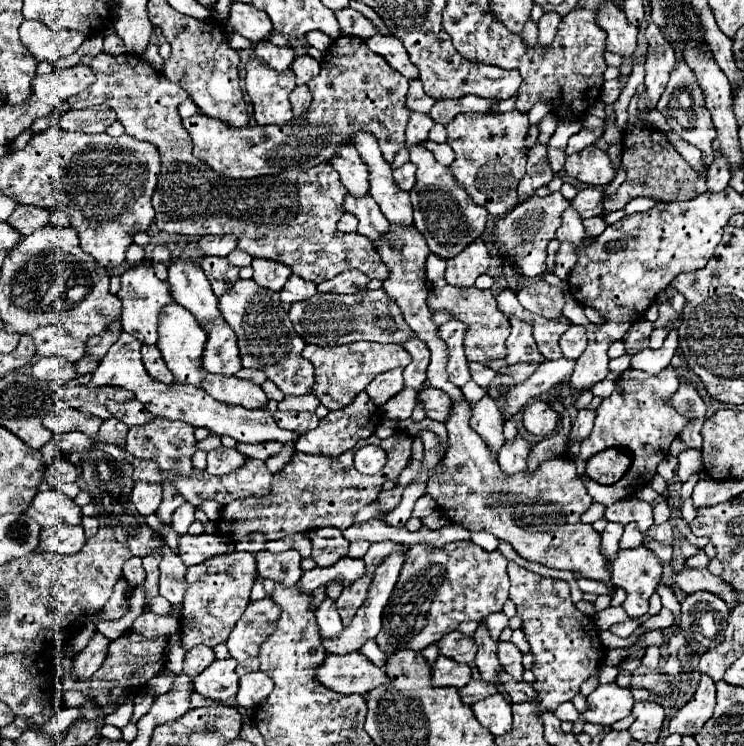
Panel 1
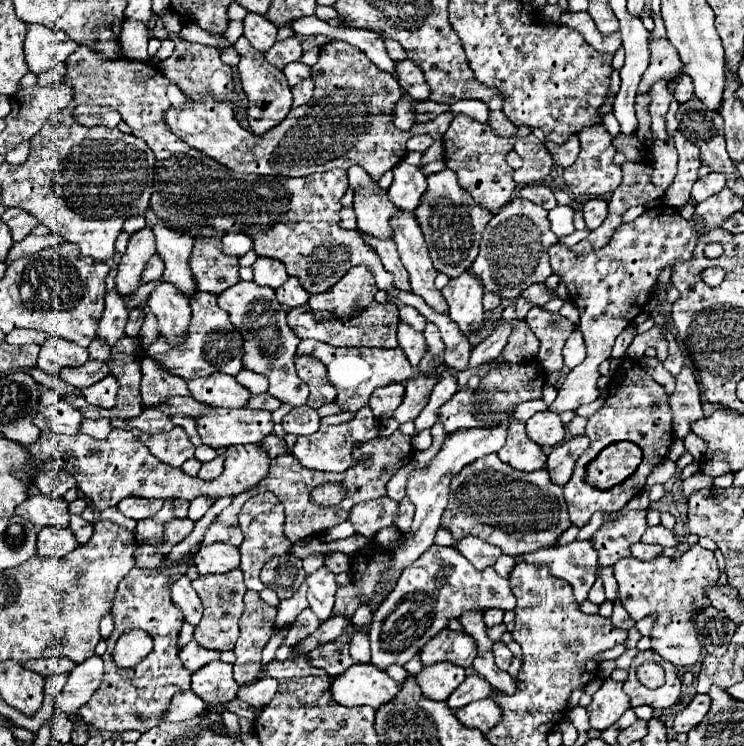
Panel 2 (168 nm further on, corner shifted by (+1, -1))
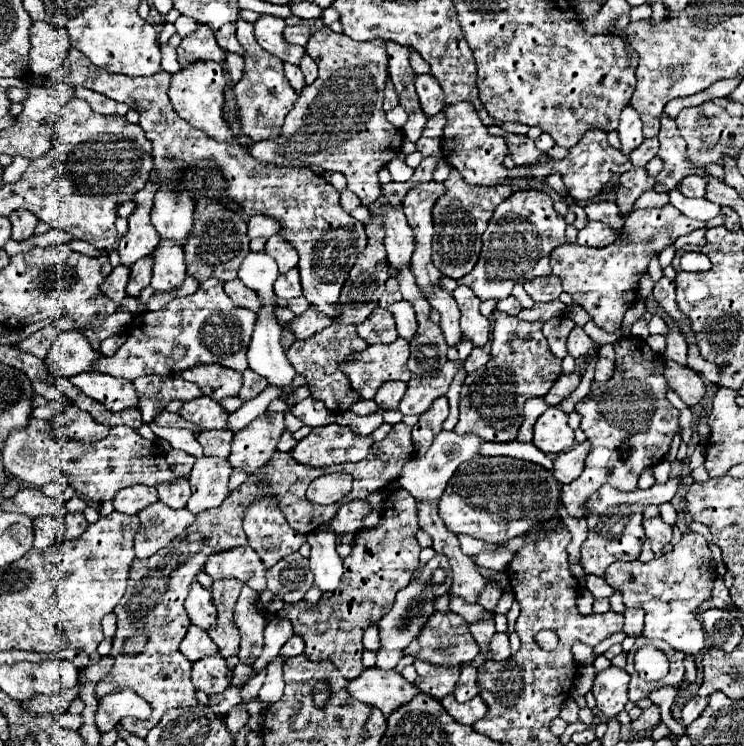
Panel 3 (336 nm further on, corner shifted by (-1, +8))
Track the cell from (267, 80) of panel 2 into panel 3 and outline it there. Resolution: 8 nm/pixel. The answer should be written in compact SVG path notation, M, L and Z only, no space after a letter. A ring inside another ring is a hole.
M237 19L237 39L245 47L245 75L235 85L235 99L237 99L237 113L241 119L243 133L253 141L265 141L275 139L281 135L283 119L293 109L293 103L297 101L297 93L291 89L283 75L283 61L275 55L267 53L253 35L253 23L247 23L243 19Z

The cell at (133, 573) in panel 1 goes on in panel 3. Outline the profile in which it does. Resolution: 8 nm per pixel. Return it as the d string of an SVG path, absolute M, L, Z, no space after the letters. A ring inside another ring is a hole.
M161 501L141 509L137 517L141 521L135 535L137 559L149 559L195 521L195 515L189 509L171 509Z

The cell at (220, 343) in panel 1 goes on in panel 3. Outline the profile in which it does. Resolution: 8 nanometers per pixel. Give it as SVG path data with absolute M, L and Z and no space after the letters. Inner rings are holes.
M217 279L201 281L197 293L169 301L159 311L137 315L129 325L129 337L113 357L101 357L95 371L113 377L137 379L141 375L177 375L201 363L219 363L243 373L247 365L247 343L253 333L255 313L235 307Z

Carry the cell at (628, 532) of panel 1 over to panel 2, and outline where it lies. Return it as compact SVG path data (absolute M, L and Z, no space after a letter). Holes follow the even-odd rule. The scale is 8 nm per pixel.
M635 542L631 546L631 554L639 560L651 560L651 558L657 558L661 554L661 548L651 546L651 544L643 544L643 542Z

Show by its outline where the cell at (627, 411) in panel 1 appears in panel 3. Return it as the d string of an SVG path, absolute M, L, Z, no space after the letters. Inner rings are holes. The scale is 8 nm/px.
M621 337L615 341L615 373L607 383L591 383L591 399L579 401L575 411L581 415L581 429L591 443L591 453L585 461L585 471L581 477L571 481L569 485L561 487L561 497L567 511L575 517L583 517L583 505L589 495L593 495L601 485L609 483L619 491L635 491L637 479L643 469L657 465L669 451L675 433L679 433L679 411L669 403L665 397L667 379L663 377L665 359L663 355L649 349L643 339L637 337ZM623 445L627 445L627 453L623 453Z

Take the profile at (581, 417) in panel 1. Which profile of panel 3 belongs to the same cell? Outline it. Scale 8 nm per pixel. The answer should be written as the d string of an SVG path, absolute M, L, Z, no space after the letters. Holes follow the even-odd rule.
M577 443L571 451L557 455L553 461L553 475L559 483L571 483L583 473L585 467L585 457L591 451L589 443Z

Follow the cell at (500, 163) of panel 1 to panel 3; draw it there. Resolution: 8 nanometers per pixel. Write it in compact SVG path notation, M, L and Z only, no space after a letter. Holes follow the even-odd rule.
M457 103L445 107L447 125L443 129L443 159L453 165L461 177L471 185L497 185L501 179L509 175L509 171L503 165L503 159L507 155L507 145L503 143L503 137L495 137L487 133L487 127L481 123L475 107L469 103Z

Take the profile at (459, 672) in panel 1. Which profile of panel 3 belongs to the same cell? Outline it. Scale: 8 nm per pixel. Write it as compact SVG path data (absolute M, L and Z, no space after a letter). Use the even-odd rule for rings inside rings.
M415 661L413 667L417 669L415 685L423 693L431 695L437 701L453 693L455 683L459 679L459 667L435 667L431 663L419 663L419 661Z

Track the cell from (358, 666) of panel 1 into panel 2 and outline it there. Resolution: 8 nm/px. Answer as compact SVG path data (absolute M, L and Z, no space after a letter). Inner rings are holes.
M353 664L343 674L331 678L331 694L333 694L335 702L343 704L343 706L367 704L371 708L379 708L381 704L389 702L397 692L399 692L399 684L395 680L391 680L383 670L379 670L373 664Z

